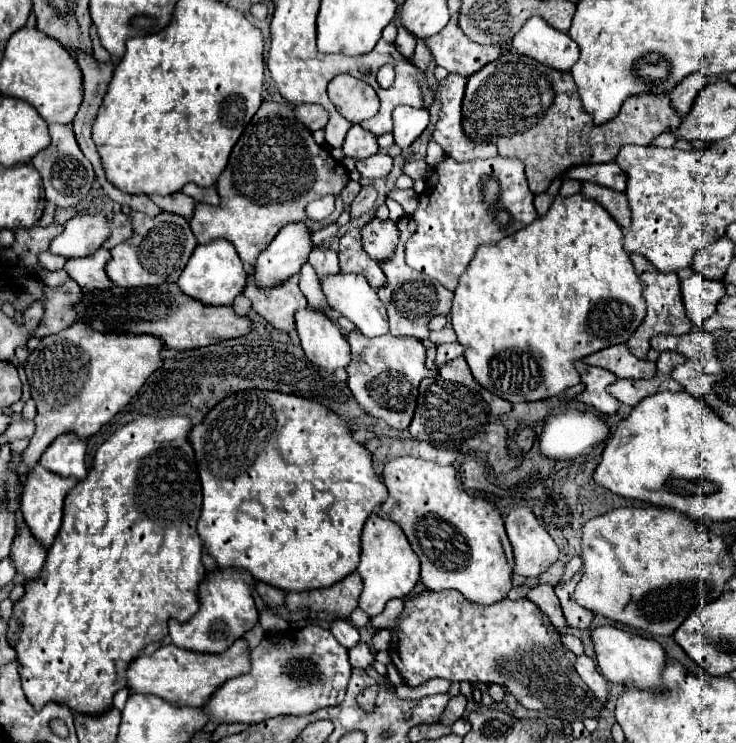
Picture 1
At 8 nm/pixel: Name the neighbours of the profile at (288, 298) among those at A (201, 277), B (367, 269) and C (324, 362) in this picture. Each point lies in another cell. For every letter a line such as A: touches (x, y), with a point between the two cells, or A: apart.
A: touches (246, 284)
B: apart
C: touches (294, 318)

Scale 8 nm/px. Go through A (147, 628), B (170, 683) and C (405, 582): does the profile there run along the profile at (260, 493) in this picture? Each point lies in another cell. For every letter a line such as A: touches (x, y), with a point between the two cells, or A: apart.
A: touches (201, 488)
B: apart
C: touches (360, 540)

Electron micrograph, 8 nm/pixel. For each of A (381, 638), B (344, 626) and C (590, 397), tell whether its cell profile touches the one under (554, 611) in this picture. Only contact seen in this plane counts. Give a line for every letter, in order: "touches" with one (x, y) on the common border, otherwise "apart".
A: apart
B: apart
C: apart

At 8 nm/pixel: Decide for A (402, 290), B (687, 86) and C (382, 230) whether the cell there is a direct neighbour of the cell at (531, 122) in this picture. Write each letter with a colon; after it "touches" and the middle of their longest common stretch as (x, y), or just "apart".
A: apart
B: touches (673, 107)
C: apart

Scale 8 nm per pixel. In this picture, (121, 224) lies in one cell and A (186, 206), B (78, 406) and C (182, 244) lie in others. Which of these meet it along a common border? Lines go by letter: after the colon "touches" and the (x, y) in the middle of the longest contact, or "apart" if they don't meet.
A: apart
B: apart
C: touches (128, 237)

